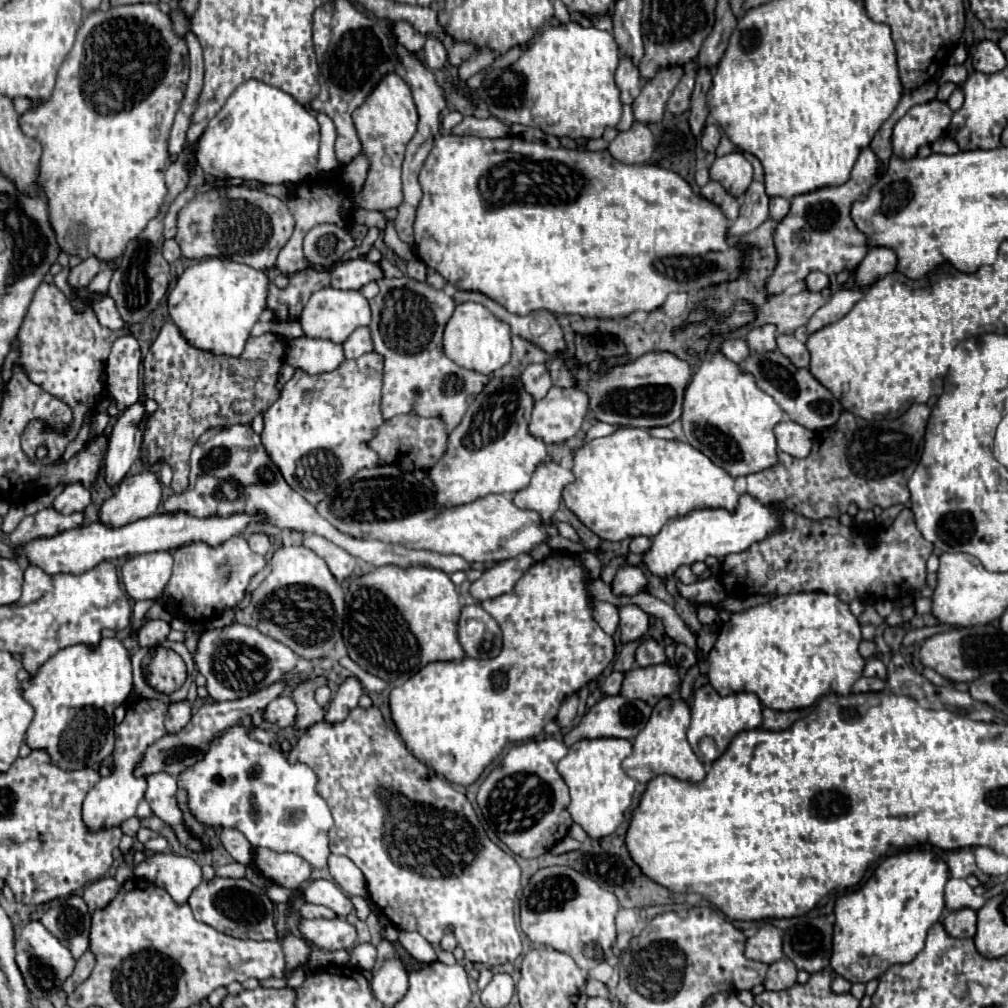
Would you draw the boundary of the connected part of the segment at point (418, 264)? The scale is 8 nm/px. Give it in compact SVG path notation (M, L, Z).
M414 257L414 259L410 259L408 261L408 277L410 279L416 279L416 281L424 281L426 279L426 265L418 259L418 257Z

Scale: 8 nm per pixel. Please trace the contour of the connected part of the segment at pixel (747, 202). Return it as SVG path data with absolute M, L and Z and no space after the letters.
M752 181L748 191L742 195L742 207L738 219L730 225L732 237L742 237L750 231L754 231L758 225L762 225L768 219L768 201L770 197L764 191L764 183Z

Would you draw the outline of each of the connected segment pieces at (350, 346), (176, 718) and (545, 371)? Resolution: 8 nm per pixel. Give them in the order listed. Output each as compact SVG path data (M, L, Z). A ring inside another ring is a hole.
M362 327L362 329L356 329L344 343L344 355L346 359L356 359L364 353L370 353L372 351L372 341L370 341L370 329L368 327Z
M188 699L170 703L168 713L166 713L166 729L168 729L168 733L180 731L184 725L188 725L190 717L192 717L192 703Z
M534 363L528 365L522 373L522 381L526 391L534 397L534 399L542 399L548 389L552 387L552 379L550 379L550 369L546 363Z

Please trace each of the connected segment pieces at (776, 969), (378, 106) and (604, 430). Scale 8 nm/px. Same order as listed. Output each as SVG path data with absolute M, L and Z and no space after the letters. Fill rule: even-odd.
M784 957L782 961L776 961L776 963L770 965L768 975L766 975L766 981L764 981L764 987L768 991L790 989L796 983L796 975L798 975L796 965L790 959Z
M388 73L372 89L370 97L366 97L366 101L354 111L352 119L354 119L358 139L362 143L362 151L370 163L368 179L360 195L356 197L358 207L372 211L386 211L386 209L398 207L402 203L400 169L404 161L404 149L406 149L406 143L414 137L416 125L418 125L418 113L412 101L410 87L398 73Z
M594 423L592 429L586 433L586 441L596 439L596 437L604 437L604 435L610 435L612 431L614 431L614 429L612 429L610 425L606 425L606 423Z

